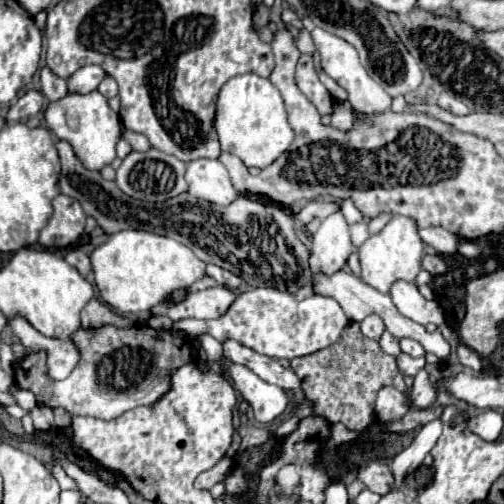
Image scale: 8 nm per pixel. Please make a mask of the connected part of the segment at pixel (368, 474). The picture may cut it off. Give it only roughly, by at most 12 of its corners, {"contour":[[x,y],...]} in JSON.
{"contour":[[373,460],[357,470],[357,478],[377,494],[393,486],[387,464]]}

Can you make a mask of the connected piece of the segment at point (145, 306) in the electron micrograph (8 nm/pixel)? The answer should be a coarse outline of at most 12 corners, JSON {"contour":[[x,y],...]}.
{"contour":[[121,230],[91,252],[115,312],[143,314],[205,274],[189,248]]}

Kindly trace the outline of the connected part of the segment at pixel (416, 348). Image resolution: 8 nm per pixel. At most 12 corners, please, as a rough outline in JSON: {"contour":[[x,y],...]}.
{"contour":[[401,338],[401,352],[413,358],[425,354],[423,346],[413,338]]}

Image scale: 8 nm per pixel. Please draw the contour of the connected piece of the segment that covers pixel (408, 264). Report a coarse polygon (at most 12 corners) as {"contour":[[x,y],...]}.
{"contour":[[407,216],[359,246],[361,280],[387,294],[413,282],[423,242]]}

